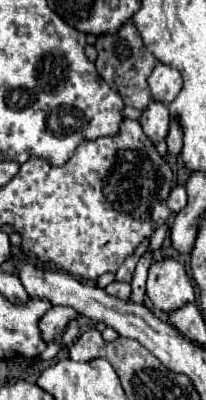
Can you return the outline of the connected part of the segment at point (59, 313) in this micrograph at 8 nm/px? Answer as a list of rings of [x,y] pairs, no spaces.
[[[51,307],[39,321],[39,329],[41,329],[41,337],[45,343],[51,343],[57,333],[61,335],[65,331],[65,327],[69,325],[71,319],[77,319],[79,313],[73,307]]]

